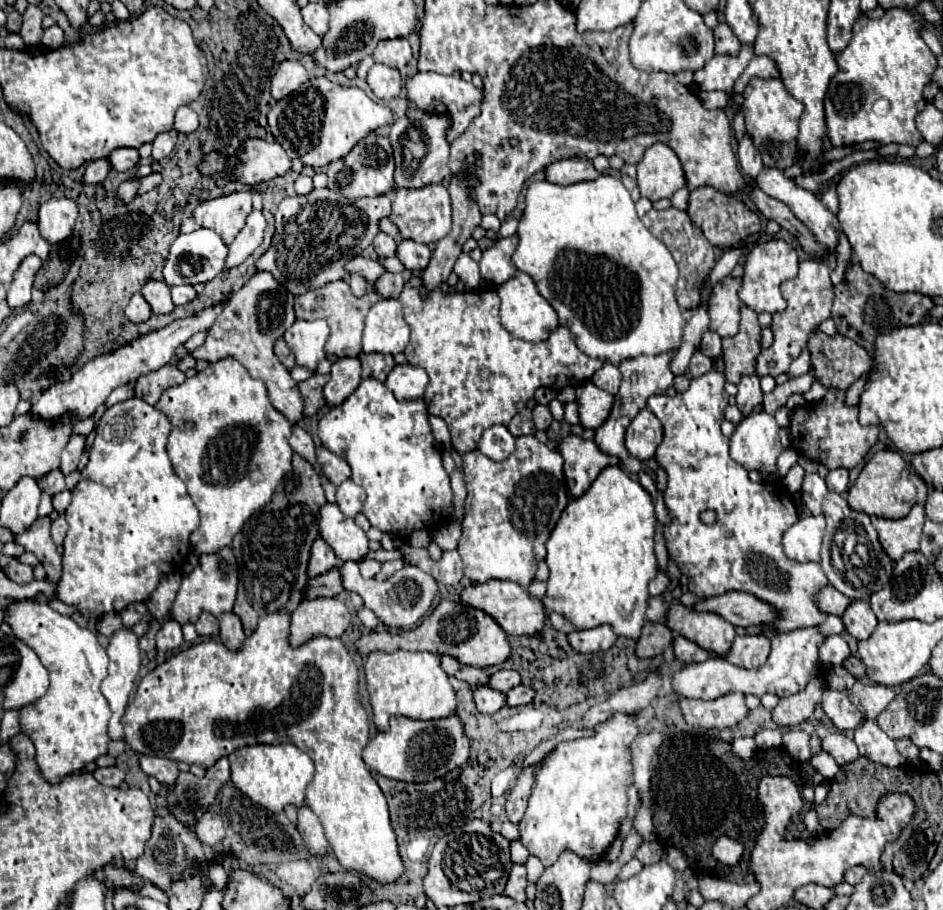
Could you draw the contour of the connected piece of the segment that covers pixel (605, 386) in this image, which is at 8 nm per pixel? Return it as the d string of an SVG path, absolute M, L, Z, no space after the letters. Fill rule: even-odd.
M605 364L601 370L597 370L597 374L593 374L593 384L609 394L617 394L619 386L621 386L621 372L615 364Z

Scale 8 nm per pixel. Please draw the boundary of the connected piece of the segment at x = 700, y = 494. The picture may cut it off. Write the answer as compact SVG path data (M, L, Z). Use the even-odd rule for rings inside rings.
M711 370L691 380L689 390L683 394L675 394L673 398L651 396L647 400L647 408L663 422L665 430L663 442L655 452L655 460L669 476L667 490L663 492L665 504L673 514L673 524L669 528L663 528L669 554L677 562L679 570L689 576L689 590L703 598L721 596L731 590L749 592L765 602L773 602L773 606L781 606L781 614L785 614L785 618L781 618L781 622L773 622L771 628L779 632L791 632L803 626L817 626L827 616L821 610L817 610L813 598L817 590L827 586L827 578L821 566L815 562L795 564L789 558L785 558L785 552L781 548L781 536L789 526L793 526L799 520L797 510L787 492L769 482L751 482L749 472L741 464L731 460L729 438L721 432L727 398L729 394L725 392L725 376L717 370ZM703 510L717 512L717 522L713 526L705 526L699 520L699 512Z

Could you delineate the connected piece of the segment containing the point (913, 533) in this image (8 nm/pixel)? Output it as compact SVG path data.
M915 504L911 512L901 520L887 520L873 516L873 526L879 534L883 550L893 562L903 558L903 554L919 550L919 538L925 522L925 510L921 504Z

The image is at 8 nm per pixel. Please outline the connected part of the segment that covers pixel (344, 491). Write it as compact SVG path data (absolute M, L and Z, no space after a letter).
M345 480L337 488L337 506L345 516L353 518L355 514L359 514L363 508L363 502L365 502L365 490L353 480Z

